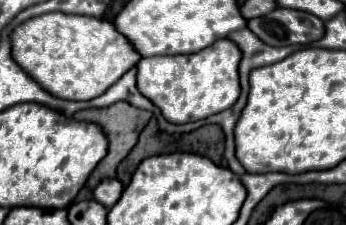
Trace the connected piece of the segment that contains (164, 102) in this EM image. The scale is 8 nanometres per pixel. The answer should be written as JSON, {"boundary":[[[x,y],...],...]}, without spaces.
{"boundary":[[[221,39],[213,47],[189,57],[145,57],[137,63],[137,89],[161,109],[161,115],[169,123],[201,121],[235,105],[239,97],[239,61],[241,53],[229,39]]]}

